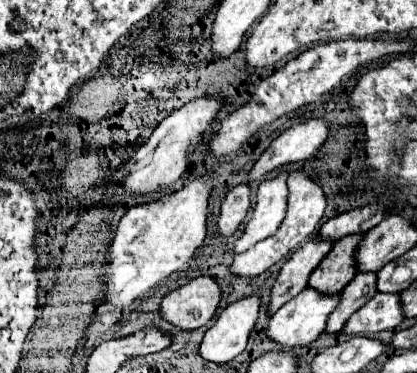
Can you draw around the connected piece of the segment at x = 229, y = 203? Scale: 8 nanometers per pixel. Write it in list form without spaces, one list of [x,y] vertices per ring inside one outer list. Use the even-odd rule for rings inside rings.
[[[238,185],[230,189],[220,205],[220,217],[218,217],[220,233],[226,237],[234,235],[240,223],[244,221],[248,207],[250,207],[250,189],[246,185]]]

